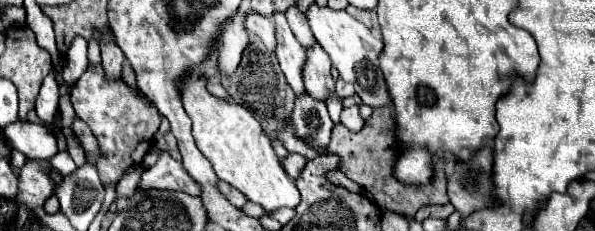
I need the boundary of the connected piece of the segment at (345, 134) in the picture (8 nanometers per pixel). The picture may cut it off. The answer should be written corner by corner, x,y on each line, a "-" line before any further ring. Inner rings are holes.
381,106
381,108
373,108
373,114
369,120
365,120
365,126
359,132
351,132
349,128
345,128
343,124
337,124
337,128
333,128
335,132
331,132
331,140
329,146
319,152
317,148
313,148
311,144
307,144
303,138
295,136
291,122
283,122
283,128
277,132
277,140
289,150
289,152
299,152
307,158
317,158
317,156
339,156
339,170
355,180
357,184
361,184
365,190
369,190
375,198
375,202
385,208
385,210
393,210
399,214
415,214
421,206
427,204
447,204
449,196
447,196
447,178
443,168
439,168
441,172
435,176
435,184
431,186
403,186
401,182
397,182
393,178
393,164
397,158
397,148
395,148
395,140
393,140
393,118
391,118
391,108
389,106

